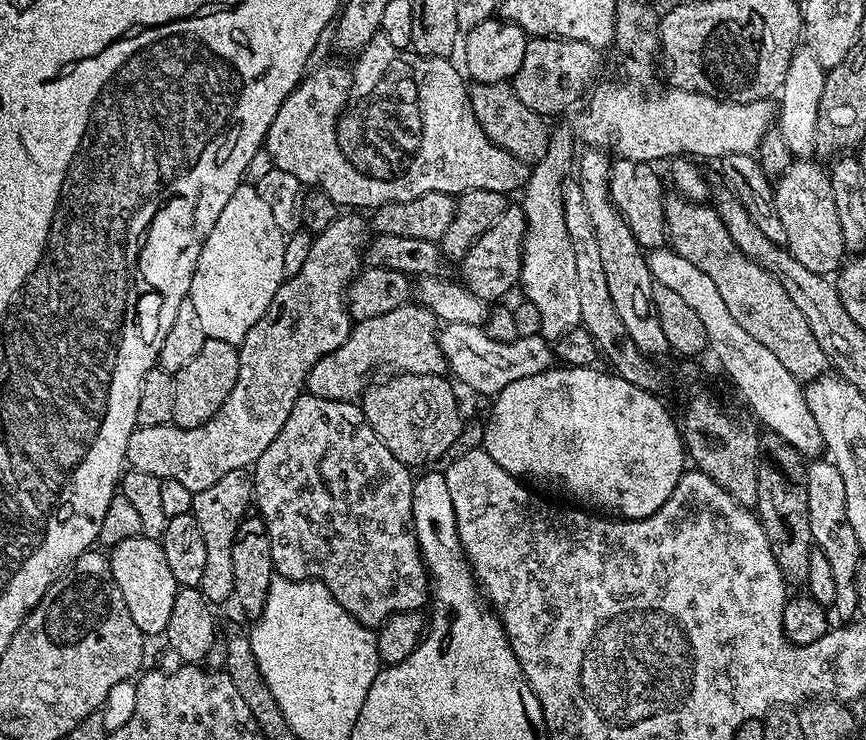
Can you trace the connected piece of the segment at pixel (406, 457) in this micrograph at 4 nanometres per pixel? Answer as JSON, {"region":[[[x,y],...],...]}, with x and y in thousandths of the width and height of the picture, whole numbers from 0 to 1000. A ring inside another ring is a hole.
{"region":[[[492,505],[454,507],[454,514],[434,519],[418,535],[420,562],[436,592],[460,619],[472,630],[499,630],[507,616],[513,616],[531,589],[531,551],[527,547],[527,530],[513,515],[512,507]]]}

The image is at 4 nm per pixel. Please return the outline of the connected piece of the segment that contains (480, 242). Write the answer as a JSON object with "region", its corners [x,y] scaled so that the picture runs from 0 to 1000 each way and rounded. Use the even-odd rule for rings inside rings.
{"region":[[[583,280],[580,289],[557,318],[540,334],[536,346],[530,347],[530,377],[540,395],[560,408],[577,408],[592,388],[597,388],[600,376],[600,332],[605,323],[604,280]],[[573,405],[573,407],[568,407]]]}

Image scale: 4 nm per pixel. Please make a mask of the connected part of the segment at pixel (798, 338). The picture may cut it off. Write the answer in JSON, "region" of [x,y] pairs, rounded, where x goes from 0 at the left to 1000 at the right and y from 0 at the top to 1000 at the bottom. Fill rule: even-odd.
{"region":[[[776,262],[768,269],[767,293],[771,307],[770,328],[776,339],[788,343],[788,349],[806,359],[806,365],[820,370],[829,397],[834,397],[843,424],[848,424],[857,446],[871,451],[871,457],[894,477],[894,484],[898,484],[898,489],[903,489],[903,495],[908,495],[920,514],[932,516],[953,507],[956,485],[949,468],[940,462],[940,451],[935,451],[935,441],[931,441],[926,419],[912,408],[912,397],[908,397],[903,381],[898,381],[894,370],[886,368],[848,330],[843,311],[838,311],[826,280]]]}

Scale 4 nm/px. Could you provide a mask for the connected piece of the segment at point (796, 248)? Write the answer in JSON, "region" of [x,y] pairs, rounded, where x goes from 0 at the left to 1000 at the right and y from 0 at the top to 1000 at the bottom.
{"region":[[[938,214],[916,215],[915,223],[895,245],[894,274],[898,284],[898,295],[903,295],[903,311],[908,311],[908,334],[911,343],[921,349],[926,359],[936,368],[947,368],[947,330],[973,331],[972,305],[968,305],[968,284],[963,278],[963,257],[958,257],[958,241],[955,231],[942,223]]]}

